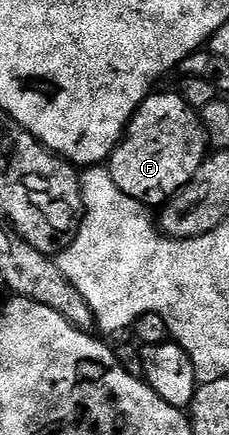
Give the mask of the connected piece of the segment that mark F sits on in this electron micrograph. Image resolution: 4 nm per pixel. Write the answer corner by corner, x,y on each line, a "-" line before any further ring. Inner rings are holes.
151,94
135,110
134,117
127,122
127,130
123,132
123,140
115,146
115,152
112,153
109,160
111,179
119,186
121,193
133,197
137,202
151,209
155,209
155,206
158,208
160,205
166,204
168,199
175,198
197,173
197,169
201,169
201,165
209,154
207,134
202,121
199,120
199,111
188,105
182,94
159,94

